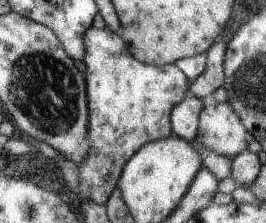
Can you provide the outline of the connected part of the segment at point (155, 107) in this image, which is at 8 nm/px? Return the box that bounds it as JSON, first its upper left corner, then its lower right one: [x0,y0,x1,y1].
[76,27,191,205]

